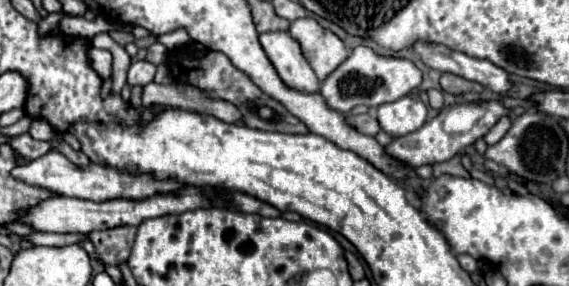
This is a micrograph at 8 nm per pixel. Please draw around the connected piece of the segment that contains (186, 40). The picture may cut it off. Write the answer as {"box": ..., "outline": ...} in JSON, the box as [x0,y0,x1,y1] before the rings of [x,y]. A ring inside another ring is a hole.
{"box":[157,29,193,51],"outline":[[[178,29],[174,32],[160,35],[157,37],[157,41],[164,44],[170,51],[193,42],[184,29]]]}

